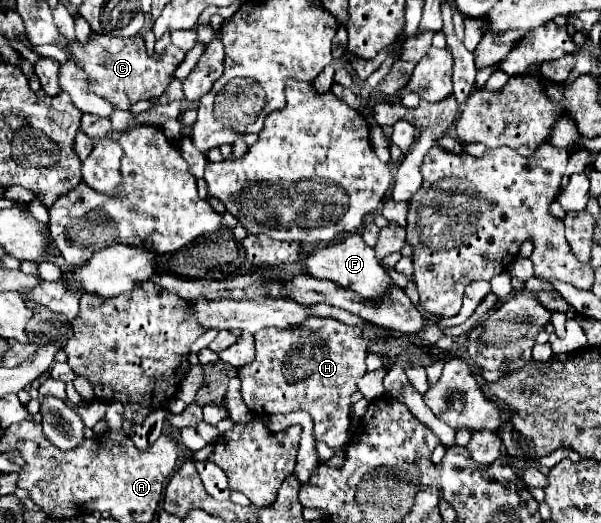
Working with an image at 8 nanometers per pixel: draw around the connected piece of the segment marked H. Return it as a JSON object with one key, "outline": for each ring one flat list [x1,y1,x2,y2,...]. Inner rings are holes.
{"outline":[[308,318,308,322,304,322,304,326,298,326,296,330,260,330,256,332,254,336,254,342,256,342,256,356,250,364,246,366,240,366,238,368,238,378,242,382,242,400,244,404,256,412,256,414,288,414,288,412,294,412,294,410,306,410,310,416,312,416,312,422,314,422,314,436,316,440,320,442,326,442,330,448,340,448,348,442,348,426,350,426,350,396,356,392,356,380,366,372,366,354,368,354,368,344,364,340,364,332,362,328,358,326,348,326,344,322,338,322,334,318]]}

